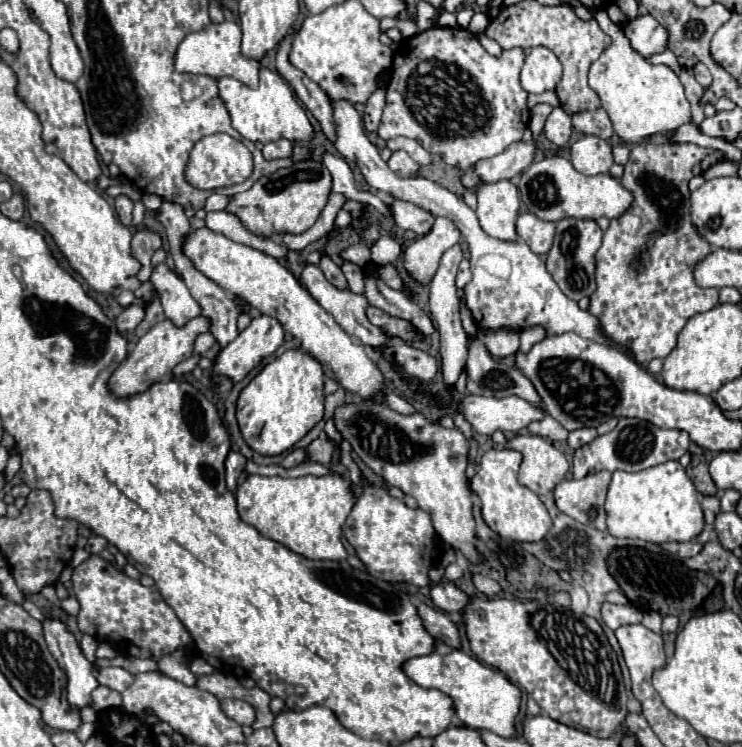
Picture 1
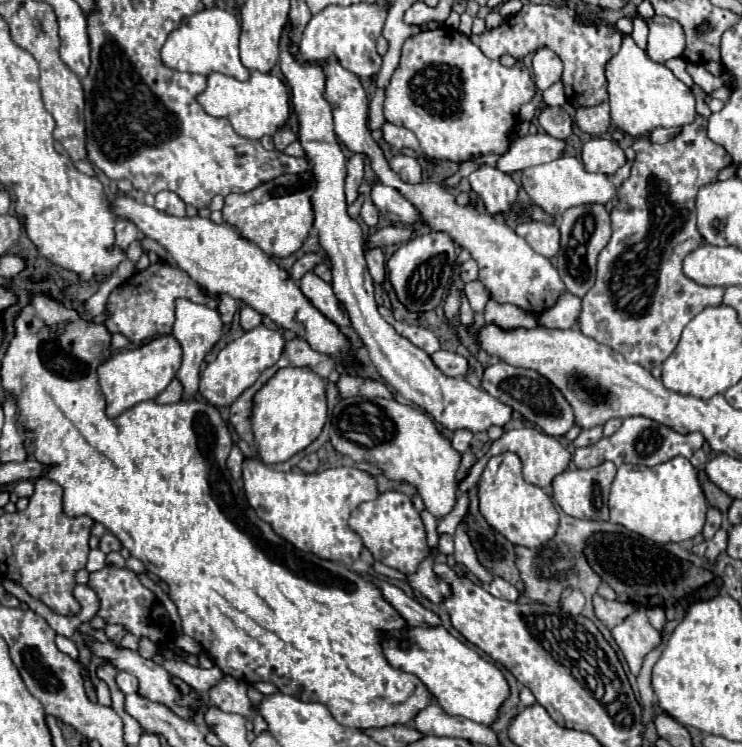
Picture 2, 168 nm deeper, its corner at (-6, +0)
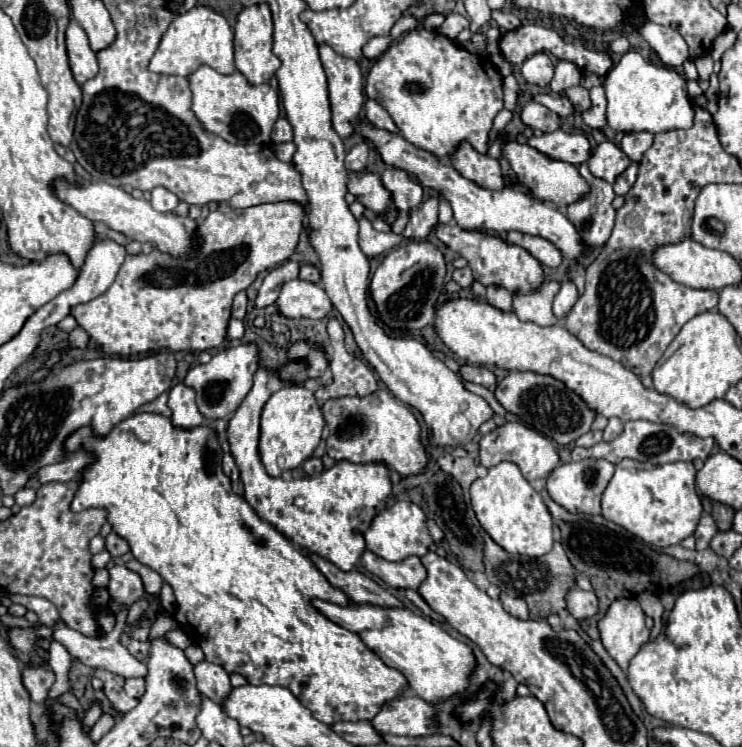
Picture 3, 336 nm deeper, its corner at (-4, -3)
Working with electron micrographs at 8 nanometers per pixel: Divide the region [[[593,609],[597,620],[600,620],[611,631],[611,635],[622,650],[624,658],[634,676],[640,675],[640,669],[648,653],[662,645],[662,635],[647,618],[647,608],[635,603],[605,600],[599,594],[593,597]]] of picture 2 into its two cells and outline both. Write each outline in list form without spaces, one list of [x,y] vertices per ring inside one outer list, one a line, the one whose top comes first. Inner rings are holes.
[[[599,594],[593,597],[593,609],[597,620],[600,620],[608,629],[615,628],[625,618],[634,614],[637,609],[635,603],[605,600]]]
[[[637,605],[634,614],[625,618],[625,620],[621,624],[618,624],[618,626],[615,626],[615,628],[610,629],[613,639],[624,654],[623,656],[630,668],[630,672],[636,677],[640,675],[640,669],[646,655],[663,643],[663,637],[660,631],[656,630],[656,628],[650,624],[646,611],[647,608]]]

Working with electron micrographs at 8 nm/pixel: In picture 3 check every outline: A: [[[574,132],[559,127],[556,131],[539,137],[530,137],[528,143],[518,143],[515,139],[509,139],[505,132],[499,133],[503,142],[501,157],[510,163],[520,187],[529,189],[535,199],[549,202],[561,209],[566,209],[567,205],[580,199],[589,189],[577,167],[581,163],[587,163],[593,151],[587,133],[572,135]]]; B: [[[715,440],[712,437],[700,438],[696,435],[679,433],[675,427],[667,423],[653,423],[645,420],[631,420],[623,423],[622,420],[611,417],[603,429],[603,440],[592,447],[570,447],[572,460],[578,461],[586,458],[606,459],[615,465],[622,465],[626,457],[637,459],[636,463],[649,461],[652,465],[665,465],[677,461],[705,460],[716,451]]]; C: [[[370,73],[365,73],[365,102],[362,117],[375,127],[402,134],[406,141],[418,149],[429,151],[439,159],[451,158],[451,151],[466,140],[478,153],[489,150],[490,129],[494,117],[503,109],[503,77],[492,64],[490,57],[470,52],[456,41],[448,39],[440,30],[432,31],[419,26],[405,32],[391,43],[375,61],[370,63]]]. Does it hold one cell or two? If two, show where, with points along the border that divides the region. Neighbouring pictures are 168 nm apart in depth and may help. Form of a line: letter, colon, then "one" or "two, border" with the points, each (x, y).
A: two, border (528, 142), (531, 146), (550, 157), (569, 162), (576, 167)
B: two, border (624, 423), (622, 431), (616, 438), (608, 441), (602, 440)
C: two, border (366, 97), (374, 98), (385, 109), (399, 132)

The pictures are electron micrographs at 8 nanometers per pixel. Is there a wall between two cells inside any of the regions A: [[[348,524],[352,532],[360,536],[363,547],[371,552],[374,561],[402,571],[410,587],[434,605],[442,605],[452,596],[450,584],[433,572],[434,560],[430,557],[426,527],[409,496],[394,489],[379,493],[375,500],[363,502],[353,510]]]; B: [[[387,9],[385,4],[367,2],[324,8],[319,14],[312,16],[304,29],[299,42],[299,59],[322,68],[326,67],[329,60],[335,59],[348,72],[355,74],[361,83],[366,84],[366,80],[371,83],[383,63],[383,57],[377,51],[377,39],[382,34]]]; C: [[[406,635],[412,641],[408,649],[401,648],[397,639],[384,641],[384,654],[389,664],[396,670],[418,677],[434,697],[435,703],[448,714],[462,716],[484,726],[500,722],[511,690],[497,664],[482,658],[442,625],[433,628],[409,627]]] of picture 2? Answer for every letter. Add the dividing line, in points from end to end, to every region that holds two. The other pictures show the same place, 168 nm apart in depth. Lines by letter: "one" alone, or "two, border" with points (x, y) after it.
A: two, border (429, 557), (426, 557), (420, 563), (414, 573), (407, 575)
B: one
C: one

